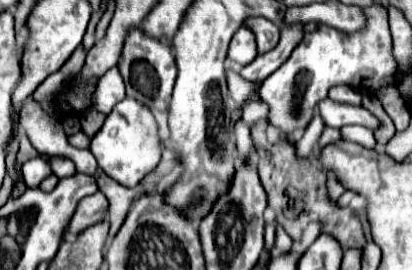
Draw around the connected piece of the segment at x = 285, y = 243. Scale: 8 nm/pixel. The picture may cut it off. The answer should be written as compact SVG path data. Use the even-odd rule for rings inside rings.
M280 225L276 227L275 245L277 249L283 252L290 251L293 245L293 240L290 239L290 235Z

